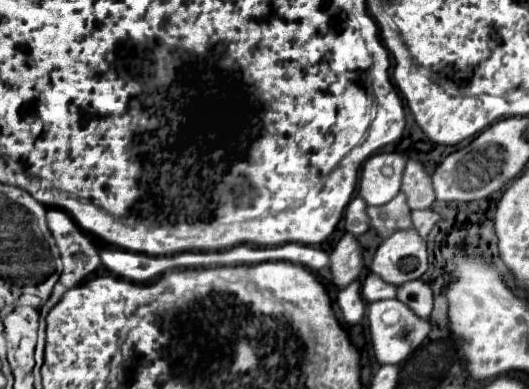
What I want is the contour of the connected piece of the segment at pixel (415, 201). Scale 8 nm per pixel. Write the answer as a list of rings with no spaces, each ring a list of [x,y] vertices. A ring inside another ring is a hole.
[[[408,160],[402,176],[402,192],[406,194],[406,204],[410,206],[410,210],[424,210],[434,202],[430,176],[424,172],[418,160]]]

